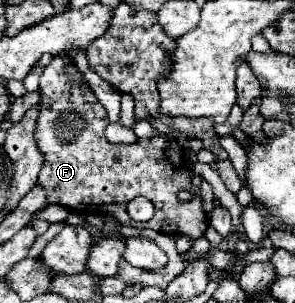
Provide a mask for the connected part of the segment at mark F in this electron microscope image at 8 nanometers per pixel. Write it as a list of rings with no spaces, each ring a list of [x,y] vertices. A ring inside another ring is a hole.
[[[66,49],[62,57],[50,59],[50,63],[44,67],[44,73],[40,77],[40,87],[38,87],[42,99],[40,99],[40,115],[36,119],[36,145],[44,155],[44,165],[38,175],[38,185],[46,189],[46,205],[62,205],[76,213],[98,209],[98,213],[116,217],[118,223],[122,225],[134,225],[138,229],[154,229],[154,225],[160,225],[160,229],[154,229],[154,231],[160,231],[164,235],[174,235],[174,237],[186,235],[190,239],[202,237],[206,231],[206,225],[204,225],[206,213],[202,209],[202,201],[178,199],[180,191],[192,191],[192,183],[190,183],[192,169],[188,165],[186,153],[180,149],[176,141],[168,139],[162,133],[152,133],[150,137],[138,139],[132,145],[112,145],[104,137],[100,137],[100,133],[104,133],[108,125],[106,109],[102,109],[100,101],[96,99],[96,95],[92,93],[90,85],[84,79],[78,79],[78,77],[70,79],[66,75],[66,67],[74,63],[68,51],[70,49]],[[138,195],[144,195],[154,203],[156,213],[148,223],[134,223],[128,219],[126,205]]]

